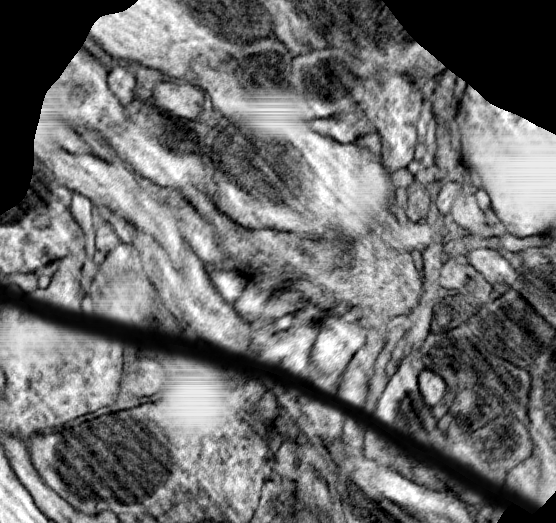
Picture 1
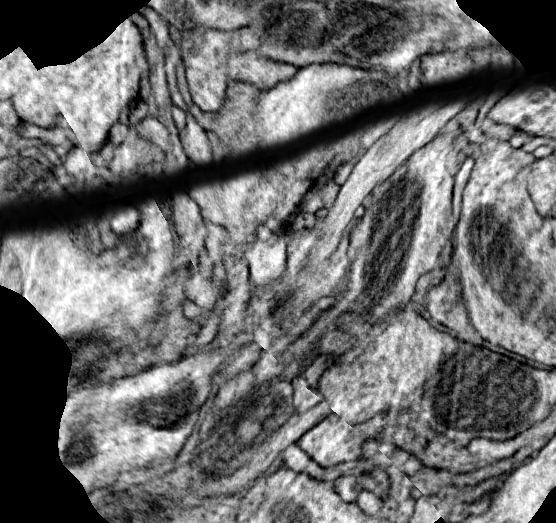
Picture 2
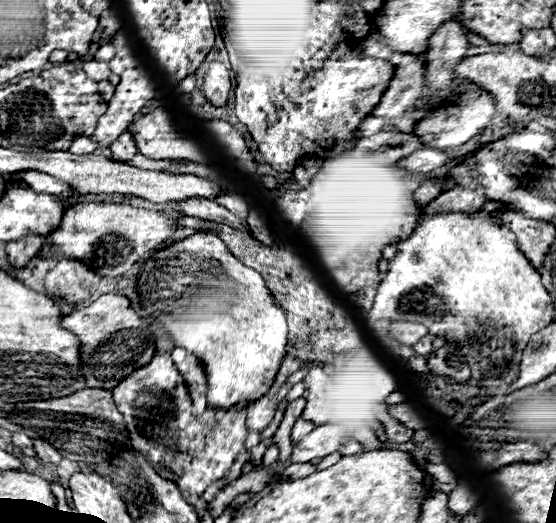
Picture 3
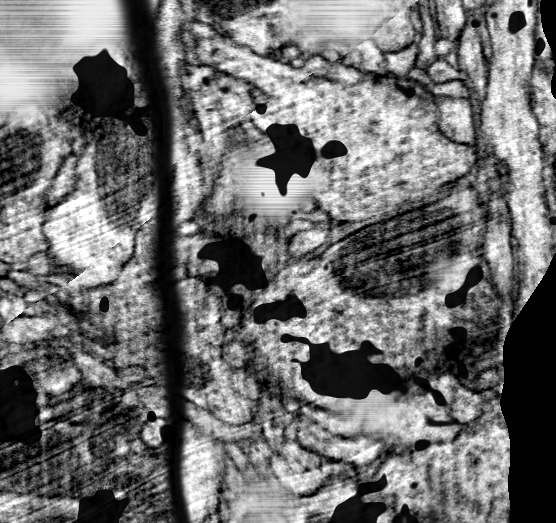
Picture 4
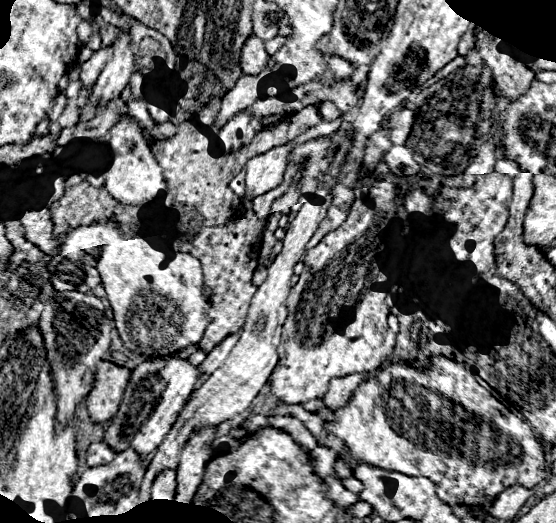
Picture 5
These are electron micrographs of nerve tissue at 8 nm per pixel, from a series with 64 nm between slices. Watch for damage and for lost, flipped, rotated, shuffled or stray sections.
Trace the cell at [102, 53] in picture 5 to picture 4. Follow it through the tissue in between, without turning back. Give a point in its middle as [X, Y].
[11, 307]

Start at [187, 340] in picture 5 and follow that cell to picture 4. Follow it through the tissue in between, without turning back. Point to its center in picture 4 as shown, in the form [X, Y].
[102, 229]

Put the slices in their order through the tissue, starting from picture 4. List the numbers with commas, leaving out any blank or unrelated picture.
4, 3, 1, 2, 5

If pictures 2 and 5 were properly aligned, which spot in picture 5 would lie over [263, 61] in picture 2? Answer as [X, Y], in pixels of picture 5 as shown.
[38, 240]

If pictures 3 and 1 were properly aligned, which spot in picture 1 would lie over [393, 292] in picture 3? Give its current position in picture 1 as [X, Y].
[389, 404]

